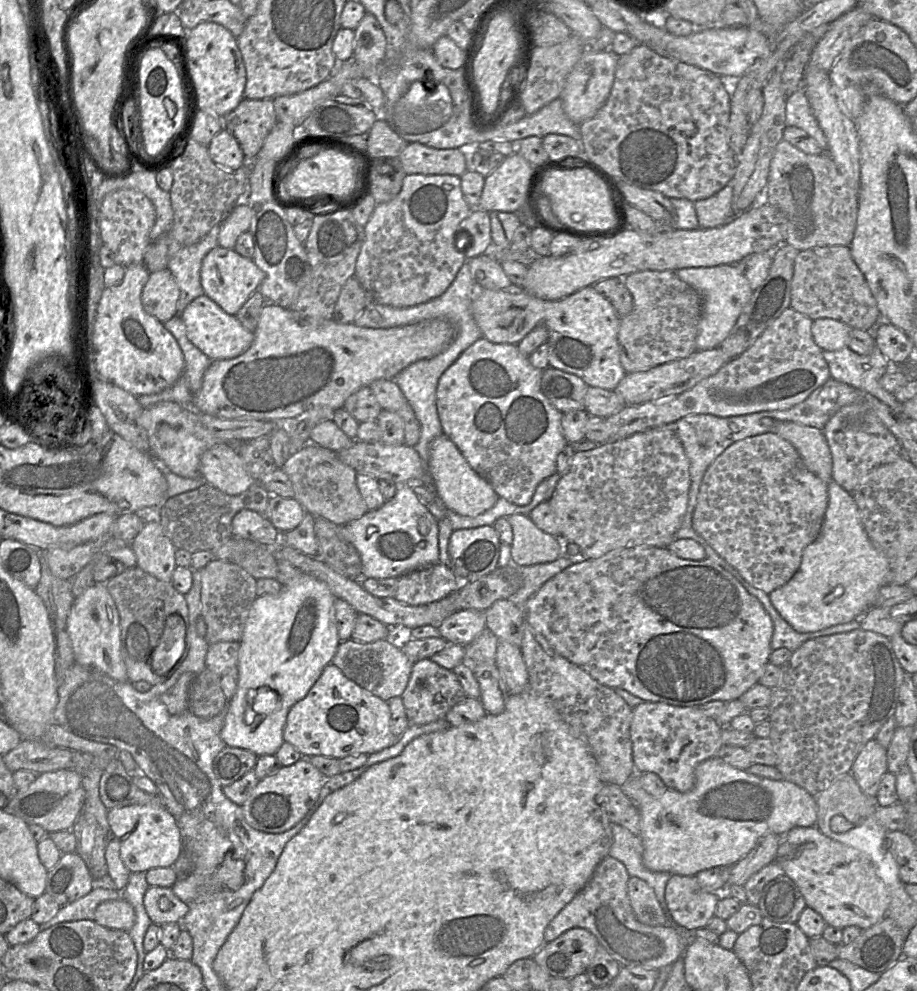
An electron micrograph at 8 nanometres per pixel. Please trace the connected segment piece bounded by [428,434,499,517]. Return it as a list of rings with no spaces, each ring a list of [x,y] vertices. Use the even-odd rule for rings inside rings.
[[[444,434],[430,445],[428,471],[445,507],[461,516],[476,517],[492,508],[499,499],[491,485],[470,467],[456,445]]]

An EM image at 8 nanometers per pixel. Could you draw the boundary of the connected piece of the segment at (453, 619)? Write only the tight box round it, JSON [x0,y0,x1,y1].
[438,610,486,646]

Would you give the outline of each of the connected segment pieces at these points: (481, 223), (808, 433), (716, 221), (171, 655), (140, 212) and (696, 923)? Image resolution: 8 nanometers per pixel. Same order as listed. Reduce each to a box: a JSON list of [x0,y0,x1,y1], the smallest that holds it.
[[458,208,492,260],[769,422,832,483],[693,185,734,229],[151,614,186,675],[99,189,156,267],[665,874,720,931]]

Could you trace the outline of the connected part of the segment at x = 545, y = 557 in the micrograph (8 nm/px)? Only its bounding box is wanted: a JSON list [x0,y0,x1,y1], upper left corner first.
[505,515,562,566]

